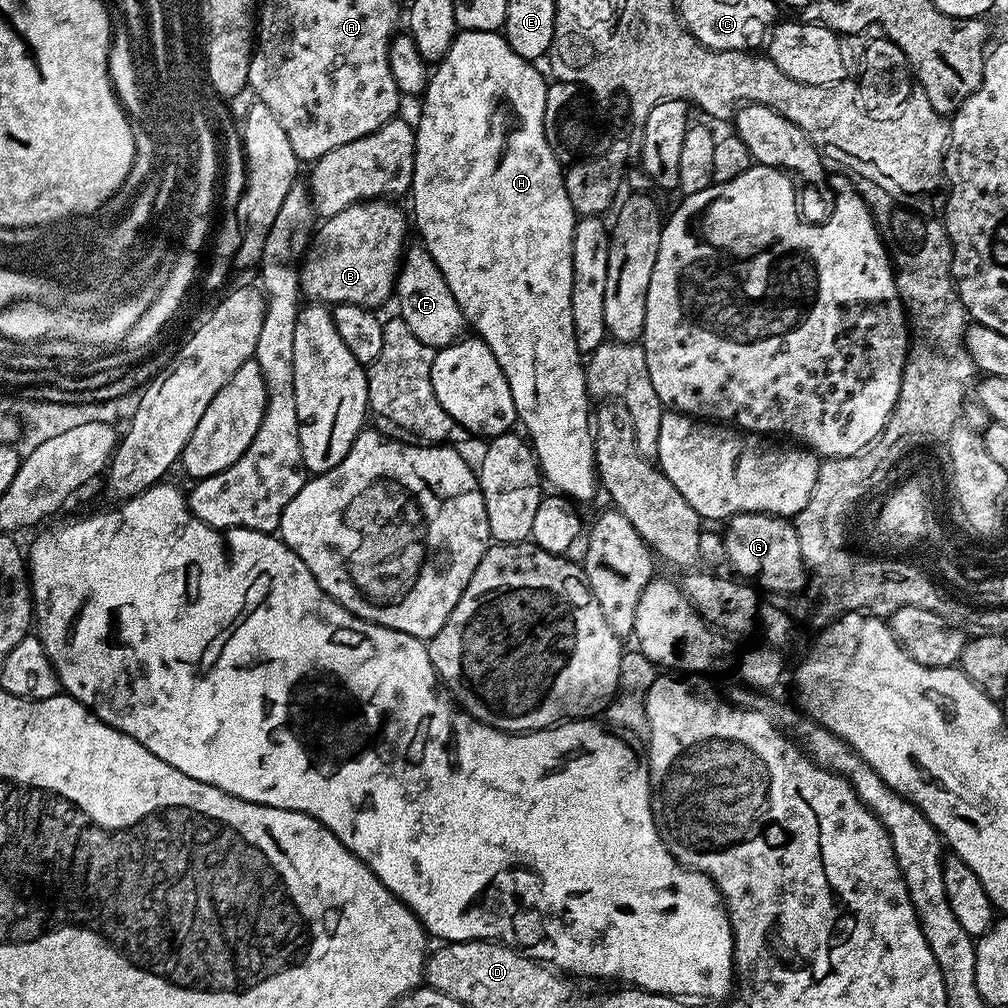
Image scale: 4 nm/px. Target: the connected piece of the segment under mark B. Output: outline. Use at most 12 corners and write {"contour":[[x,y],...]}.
{"contour":[[365,200],[315,229],[309,301],[379,309],[394,296],[410,220]]}

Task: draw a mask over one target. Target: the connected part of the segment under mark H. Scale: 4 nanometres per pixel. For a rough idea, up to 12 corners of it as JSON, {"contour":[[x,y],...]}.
{"contour":[[457,31],[414,228],[545,481],[598,492],[537,65]]}

